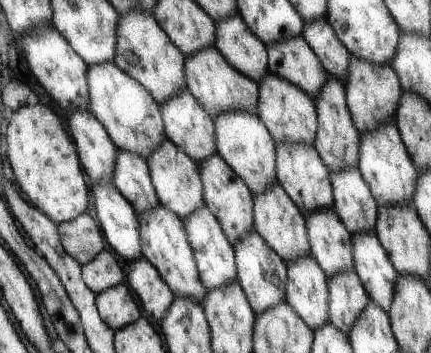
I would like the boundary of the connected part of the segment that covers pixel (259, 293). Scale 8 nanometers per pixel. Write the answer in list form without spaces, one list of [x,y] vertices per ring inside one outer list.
[[[256,230],[233,245],[236,250],[237,281],[248,295],[256,314],[263,313],[271,306],[285,300],[288,286],[288,266],[281,256],[269,246]]]

